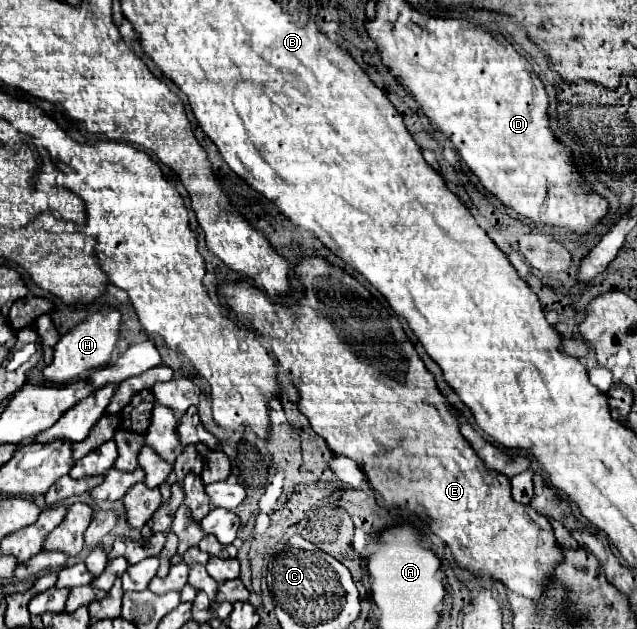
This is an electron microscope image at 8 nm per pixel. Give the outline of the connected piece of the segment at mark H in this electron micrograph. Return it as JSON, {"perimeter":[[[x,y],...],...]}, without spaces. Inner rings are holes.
{"perimeter":[[[108,305],[100,307],[86,321],[78,323],[70,333],[61,336],[60,341],[54,347],[52,365],[44,367],[44,371],[42,371],[44,377],[54,385],[66,385],[66,383],[78,379],[84,371],[106,365],[110,361],[114,345],[116,345],[116,341],[120,337],[120,323],[122,323],[122,315],[120,315],[118,309],[112,309]]]}

